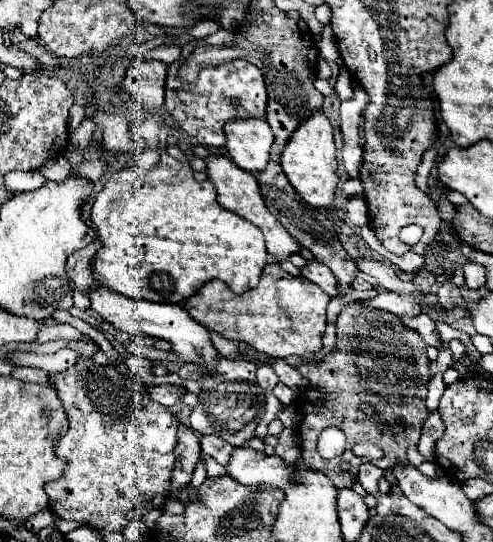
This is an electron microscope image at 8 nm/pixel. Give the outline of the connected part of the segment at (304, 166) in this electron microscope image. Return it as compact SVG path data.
M315 111L307 117L291 135L281 153L281 167L287 179L293 183L295 191L313 207L329 207L333 201L333 193L337 189L339 173L337 173L337 149L333 141L333 127L329 119Z

